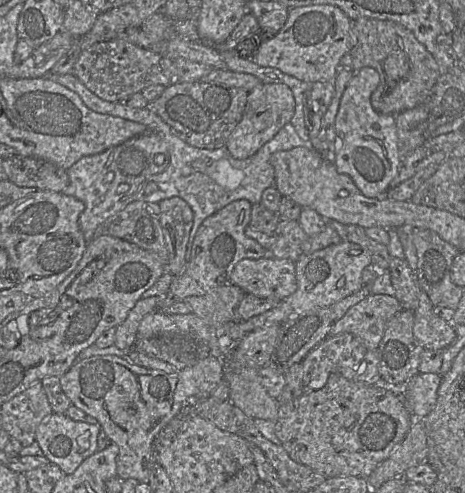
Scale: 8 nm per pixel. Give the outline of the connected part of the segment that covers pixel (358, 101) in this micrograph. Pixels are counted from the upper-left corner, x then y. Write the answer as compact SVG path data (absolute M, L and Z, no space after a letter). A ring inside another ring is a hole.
M364 67L355 72L343 92L335 119L337 152L334 155L333 163L337 171L351 177L362 194L368 198L385 196L390 189L390 182L398 173L403 158L398 149L396 115L379 114L371 105L371 96L378 87L379 82L379 74L373 68Z

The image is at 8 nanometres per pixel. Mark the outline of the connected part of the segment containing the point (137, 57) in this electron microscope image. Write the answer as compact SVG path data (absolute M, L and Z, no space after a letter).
M120 37L95 43L85 49L78 57L72 74L99 98L110 102L120 102L122 98L152 85L168 87L179 82L177 69L171 59Z

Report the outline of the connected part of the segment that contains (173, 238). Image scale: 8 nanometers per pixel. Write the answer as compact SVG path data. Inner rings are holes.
M180 197L163 199L158 216L168 250L166 272L179 275L186 266L185 253L193 224L193 211Z

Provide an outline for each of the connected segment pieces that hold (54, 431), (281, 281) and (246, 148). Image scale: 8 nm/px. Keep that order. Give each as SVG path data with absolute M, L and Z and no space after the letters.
M52 413L37 427L35 441L50 463L56 464L64 474L72 474L86 458L97 452L98 433L95 425L75 421L66 414Z
M269 254L259 259L244 258L233 268L229 283L240 287L246 294L261 298L285 299L297 289L296 261L275 258Z
M261 83L248 92L242 118L228 137L225 146L234 158L247 159L270 141L285 124L289 123L294 112L295 99L288 86Z

